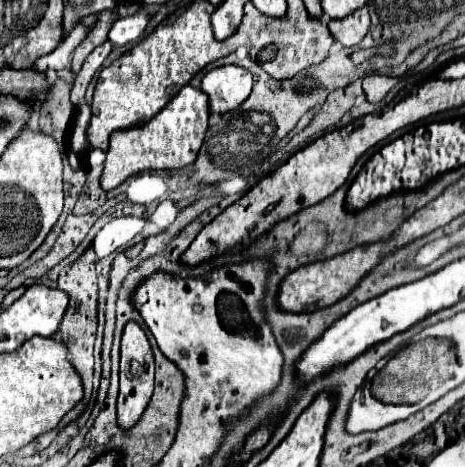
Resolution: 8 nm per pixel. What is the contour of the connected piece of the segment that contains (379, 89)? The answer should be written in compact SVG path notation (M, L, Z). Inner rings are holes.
M370 75L364 79L364 93L366 93L366 99L370 103L378 103L382 101L388 91L396 85L396 79L390 79L390 77L384 77L384 75Z

